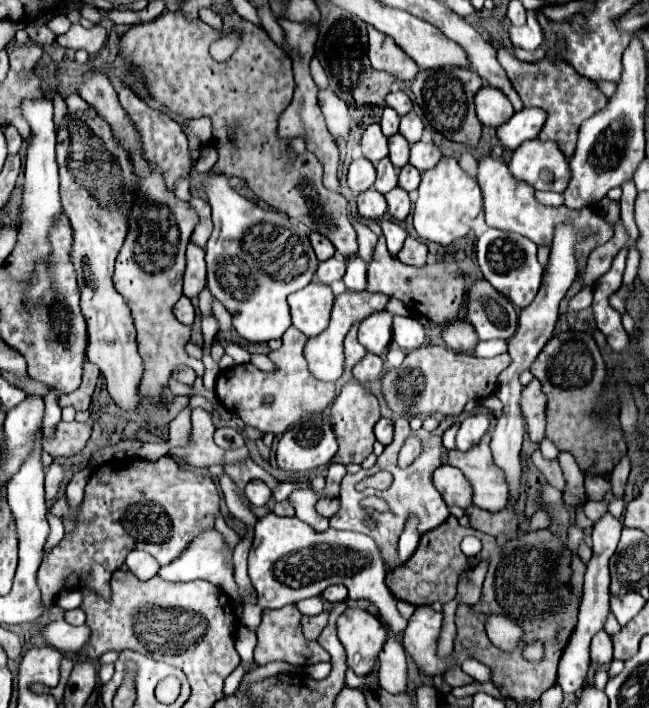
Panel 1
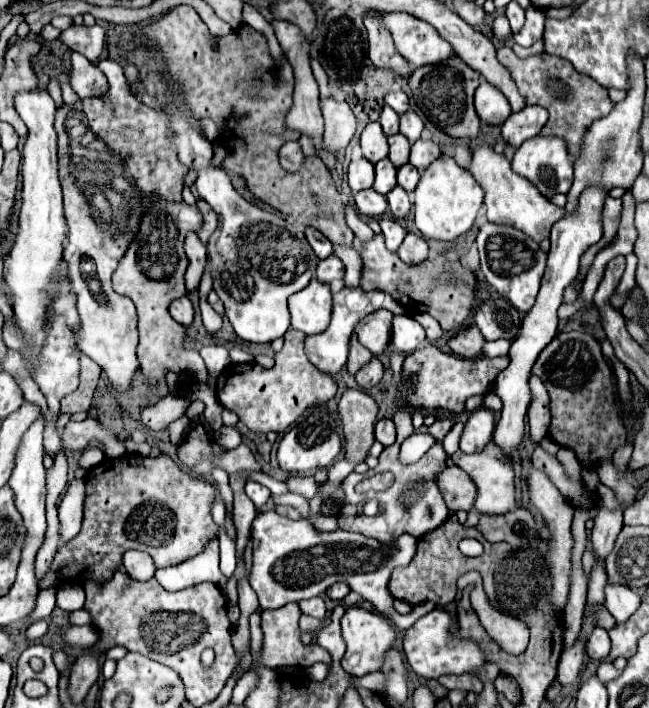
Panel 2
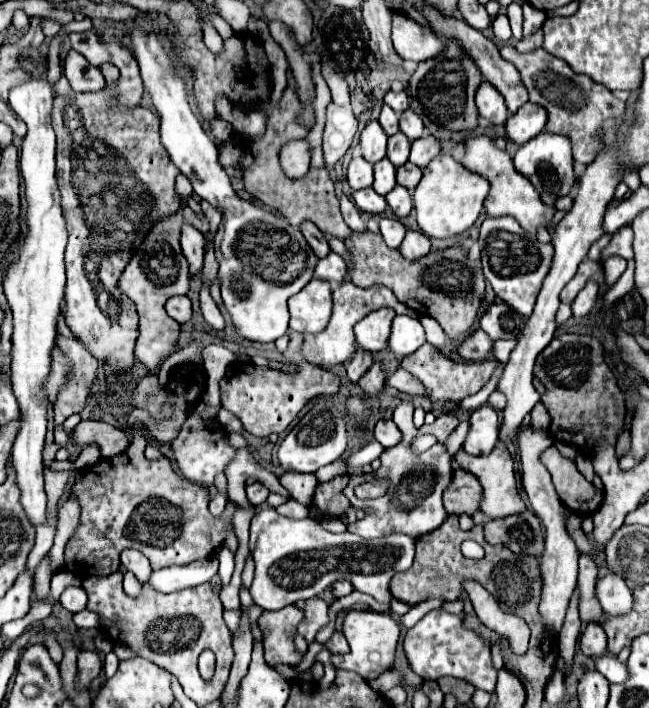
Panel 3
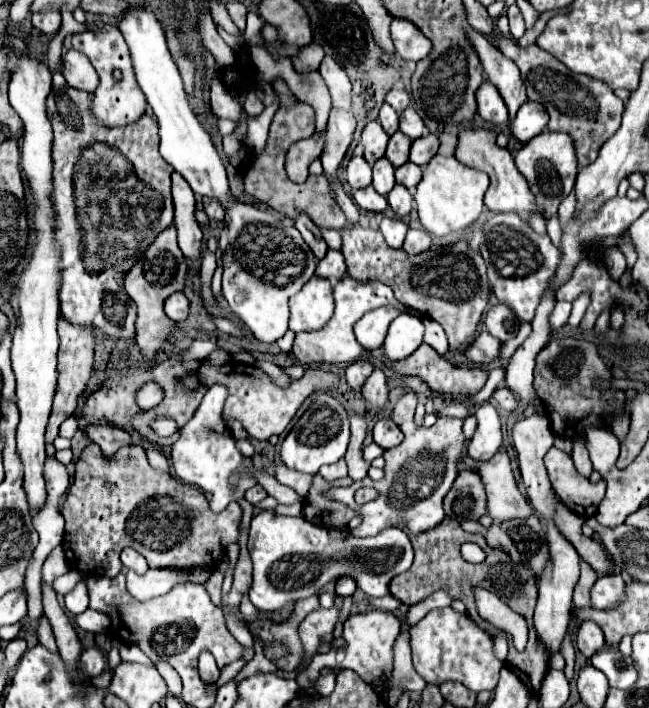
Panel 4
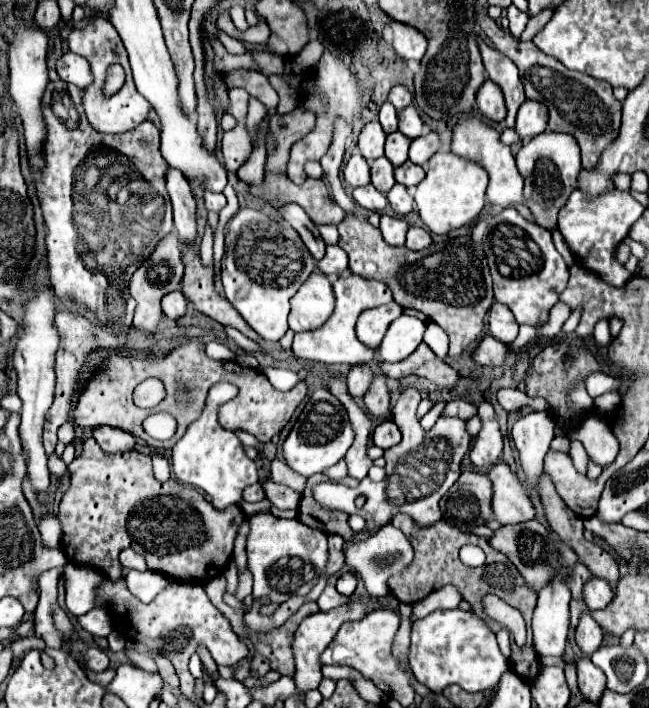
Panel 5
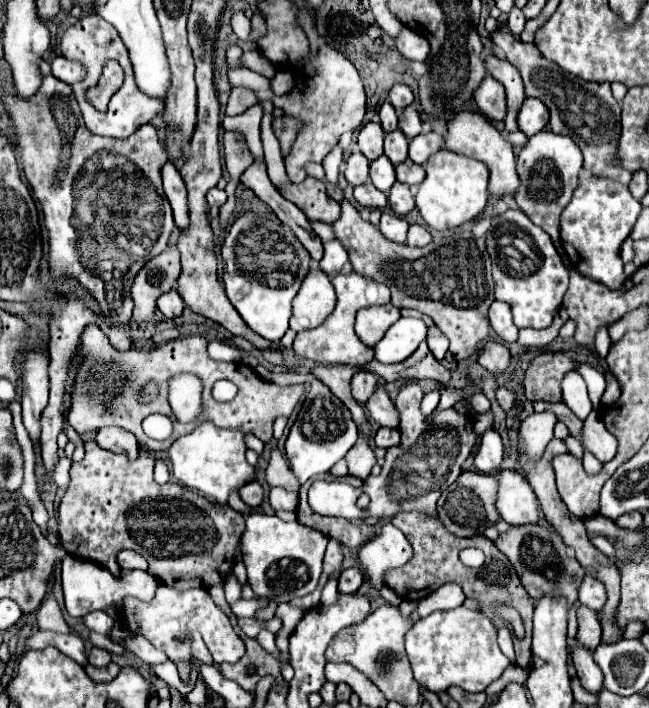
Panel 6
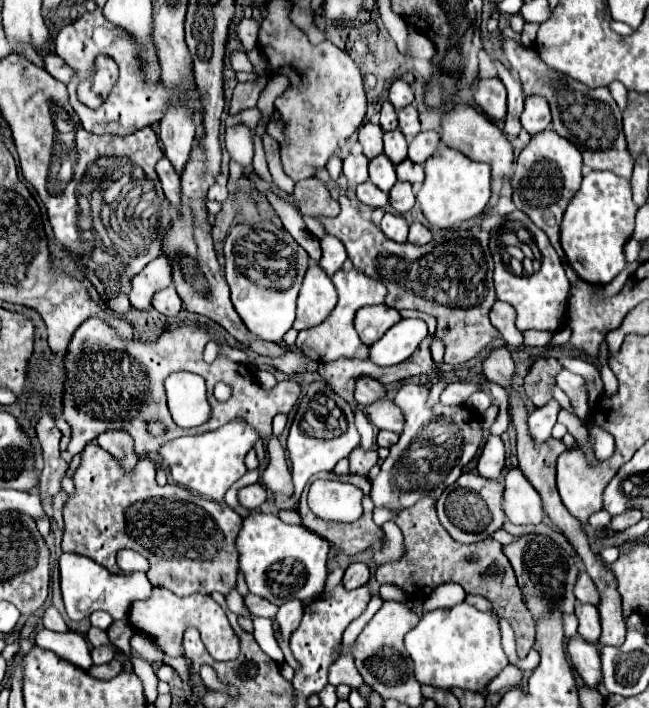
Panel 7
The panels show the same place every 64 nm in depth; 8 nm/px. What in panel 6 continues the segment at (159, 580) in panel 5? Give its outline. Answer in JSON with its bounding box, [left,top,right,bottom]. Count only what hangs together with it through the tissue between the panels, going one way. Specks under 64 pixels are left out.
[62,554,160,618]

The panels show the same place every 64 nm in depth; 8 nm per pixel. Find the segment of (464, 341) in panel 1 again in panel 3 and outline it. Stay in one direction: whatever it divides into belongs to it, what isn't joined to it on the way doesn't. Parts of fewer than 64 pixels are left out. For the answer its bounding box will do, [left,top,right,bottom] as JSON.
[458,330,492,362]

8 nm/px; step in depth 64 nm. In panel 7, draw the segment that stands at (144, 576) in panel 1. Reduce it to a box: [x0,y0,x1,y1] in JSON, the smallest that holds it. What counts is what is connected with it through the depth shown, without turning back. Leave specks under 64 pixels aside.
[118,550,148,572]

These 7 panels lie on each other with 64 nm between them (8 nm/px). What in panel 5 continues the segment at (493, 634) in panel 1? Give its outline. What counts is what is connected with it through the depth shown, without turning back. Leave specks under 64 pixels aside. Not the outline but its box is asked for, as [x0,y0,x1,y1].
[484,594,526,646]

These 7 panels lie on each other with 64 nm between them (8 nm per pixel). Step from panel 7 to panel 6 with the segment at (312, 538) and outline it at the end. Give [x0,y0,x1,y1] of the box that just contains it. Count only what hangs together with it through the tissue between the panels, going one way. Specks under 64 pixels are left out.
[240,512,328,604]

